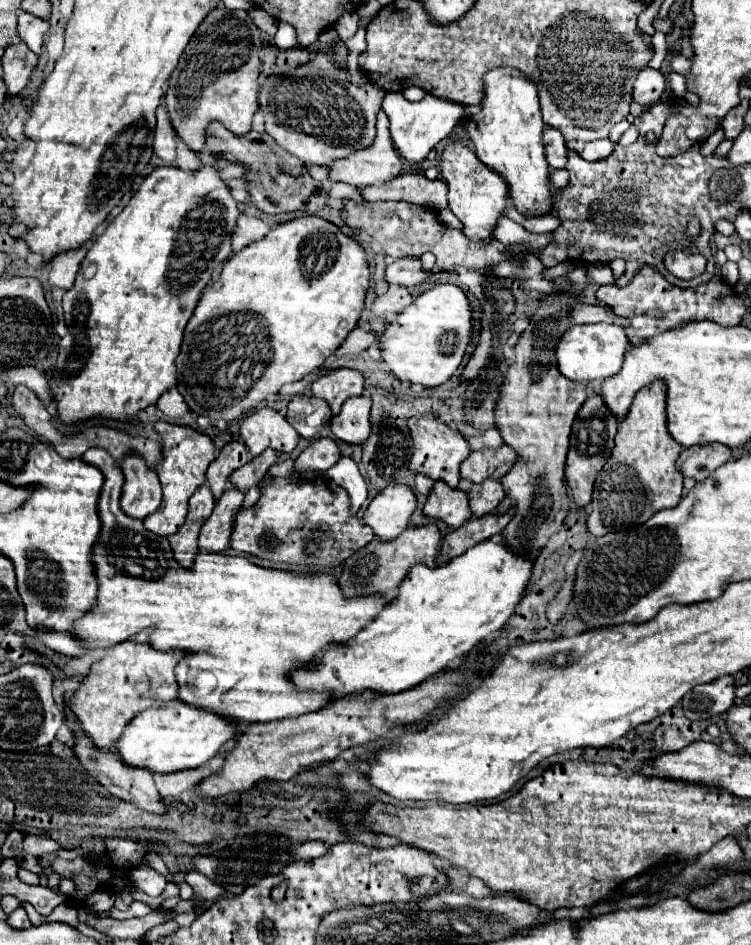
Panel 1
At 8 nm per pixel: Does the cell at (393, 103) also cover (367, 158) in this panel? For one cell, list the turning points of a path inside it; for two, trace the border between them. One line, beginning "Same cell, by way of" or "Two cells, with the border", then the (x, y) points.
Two cells, with the border (381, 108), (386, 112), (386, 115), (388, 116), (389, 132), (391, 133), (391, 138), (393, 144), (396, 146), (397, 152), (409, 164), (417, 164)

